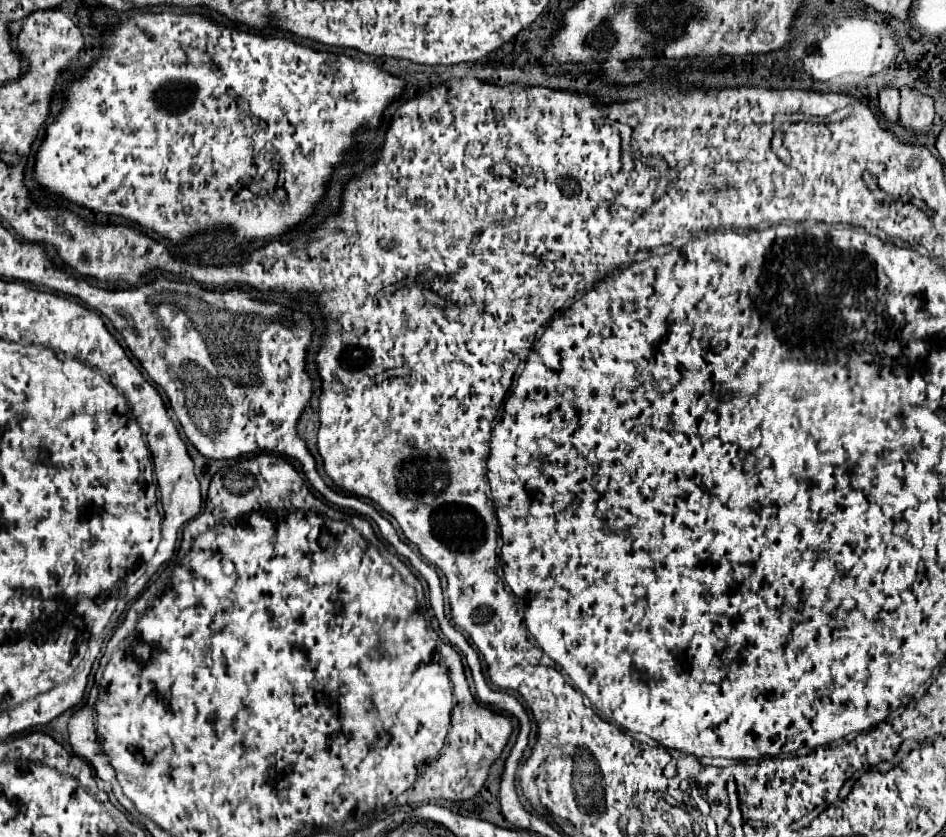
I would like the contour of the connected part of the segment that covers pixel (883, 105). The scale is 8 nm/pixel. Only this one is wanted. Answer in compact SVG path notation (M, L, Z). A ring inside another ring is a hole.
M883 88L883 92L879 94L879 108L881 108L887 124L895 126L899 122L899 90Z

